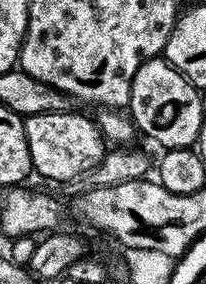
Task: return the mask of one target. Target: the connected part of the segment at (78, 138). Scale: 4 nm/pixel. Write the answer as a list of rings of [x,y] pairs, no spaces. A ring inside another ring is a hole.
[[[71,112],[33,115],[23,122],[29,143],[32,170],[56,183],[71,181],[75,177],[90,173],[102,163],[105,152],[103,132],[98,124],[92,118],[90,121],[79,113]]]

